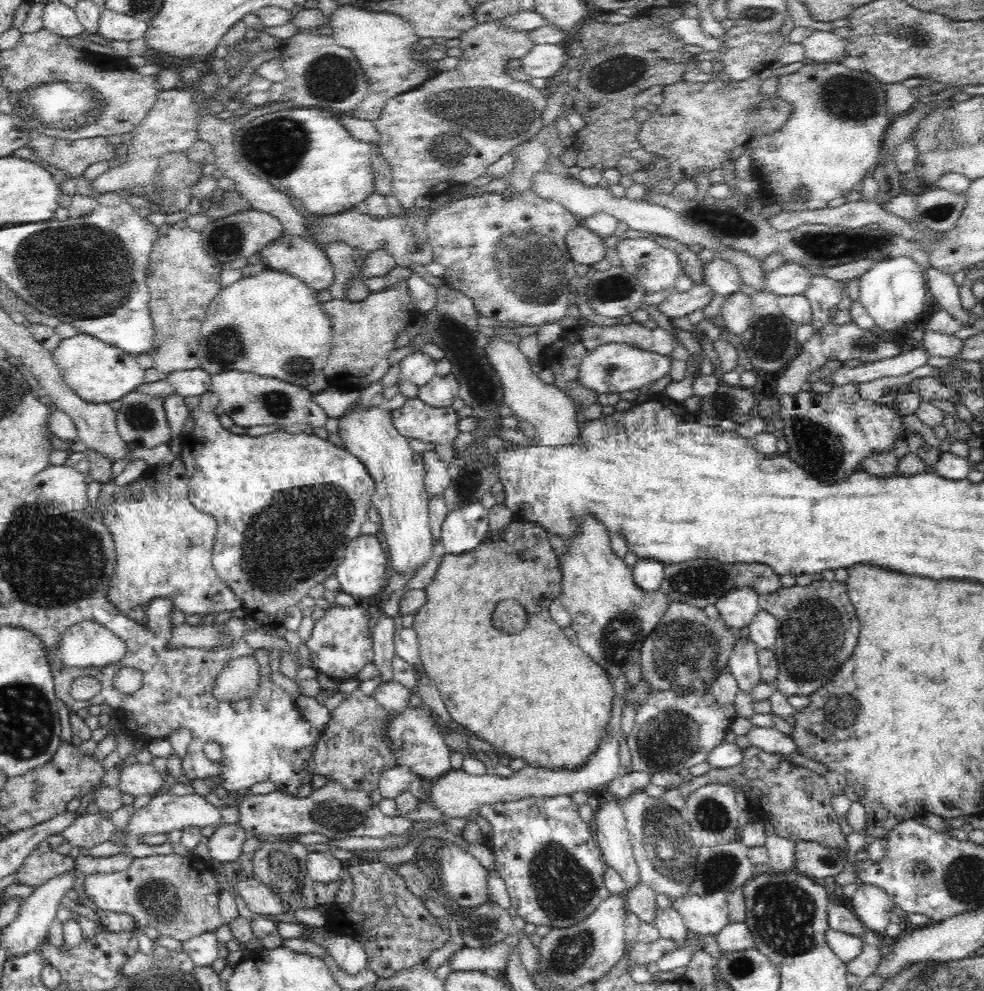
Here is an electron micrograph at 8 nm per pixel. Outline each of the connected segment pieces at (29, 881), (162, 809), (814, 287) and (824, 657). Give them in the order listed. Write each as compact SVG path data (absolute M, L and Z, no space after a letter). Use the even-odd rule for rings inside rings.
M47 841L40 842L16 870L14 883L42 887L57 876L67 874L74 867L75 859L52 849Z
M164 791L152 797L146 806L135 809L134 814L128 820L124 839L140 842L141 837L147 835L167 835L175 830L182 831L189 827L201 829L206 826L219 827L222 825L224 825L224 822L219 809L205 801L204 796L197 793L178 796Z
M812 275L810 286L803 295L808 299L812 309L813 333L817 333L821 326L828 324L829 310L837 306L844 293L848 293L845 284L826 276Z
M822 580L808 586L780 587L774 592L758 595L759 610L777 618L780 628L772 651L778 660L778 673L774 682L757 686L749 696L753 701L768 700L774 692L790 696L808 696L831 683L840 666L855 651L860 621L852 606L845 583Z

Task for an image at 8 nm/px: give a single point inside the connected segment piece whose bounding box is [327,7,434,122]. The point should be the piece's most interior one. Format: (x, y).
(381, 43)

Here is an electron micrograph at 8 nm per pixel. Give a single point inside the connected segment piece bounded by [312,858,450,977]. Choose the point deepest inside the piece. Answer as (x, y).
(397, 931)

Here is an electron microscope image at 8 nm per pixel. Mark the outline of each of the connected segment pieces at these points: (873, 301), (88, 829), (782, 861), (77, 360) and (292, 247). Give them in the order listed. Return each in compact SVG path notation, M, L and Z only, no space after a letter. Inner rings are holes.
M912 258L882 259L859 278L859 301L872 316L874 329L878 333L886 332L888 338L896 338L904 332L908 322L917 321L918 314L924 312L929 292L924 281L924 271Z
M99 813L80 815L76 818L76 822L66 828L61 834L64 841L71 846L79 846L79 848L92 848L100 842L110 840L115 832L114 824L110 818L104 818Z
M766 821L768 847L768 866L773 868L774 873L786 872L794 867L794 854L796 854L796 843L794 840L784 838L775 834L772 824Z
M79 332L76 335L72 338L59 340L56 350L53 352L53 360L56 361L62 380L86 403L109 403L112 400L118 400L132 391L133 388L138 387L139 384L144 383L145 370L139 365L137 356L126 355L120 348L110 347L108 344L84 333Z
M286 233L259 253L262 255L267 269L294 276L316 292L327 290L334 283L335 273L333 271L335 269L331 260L328 258L325 248L318 248L314 241Z

